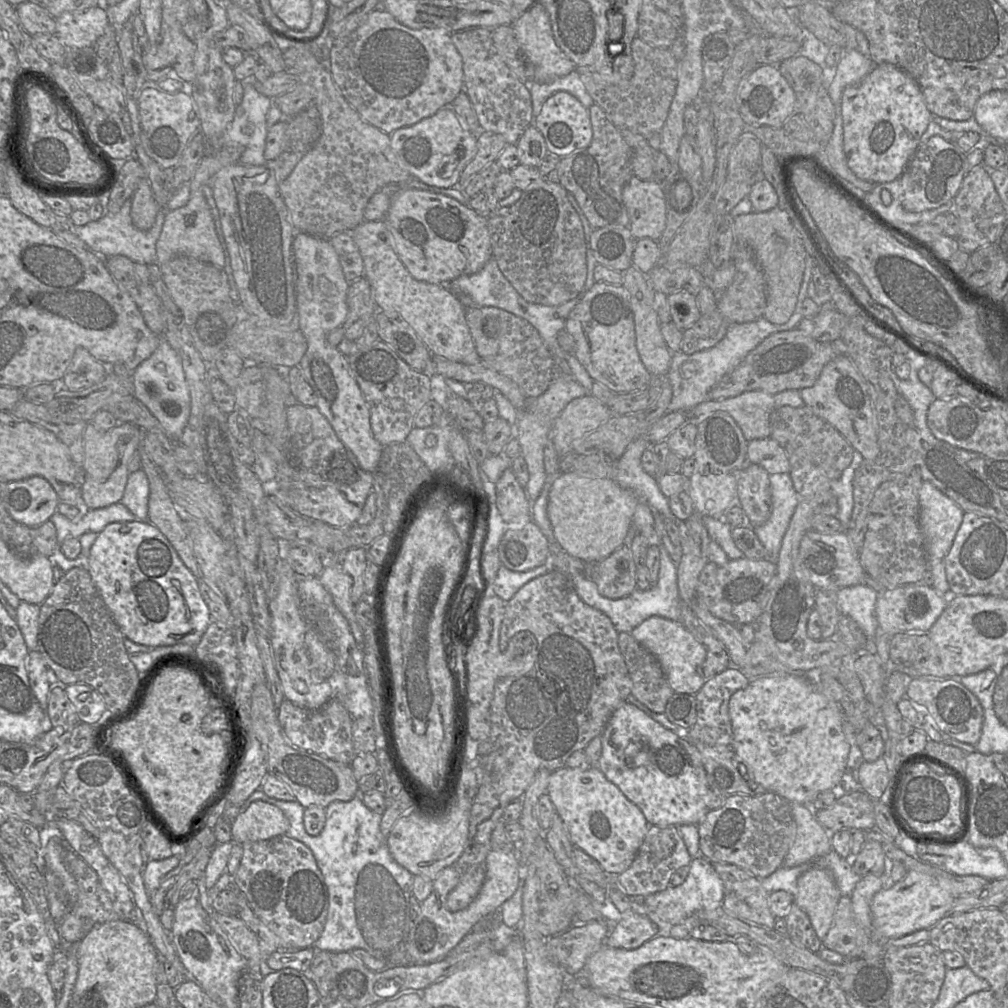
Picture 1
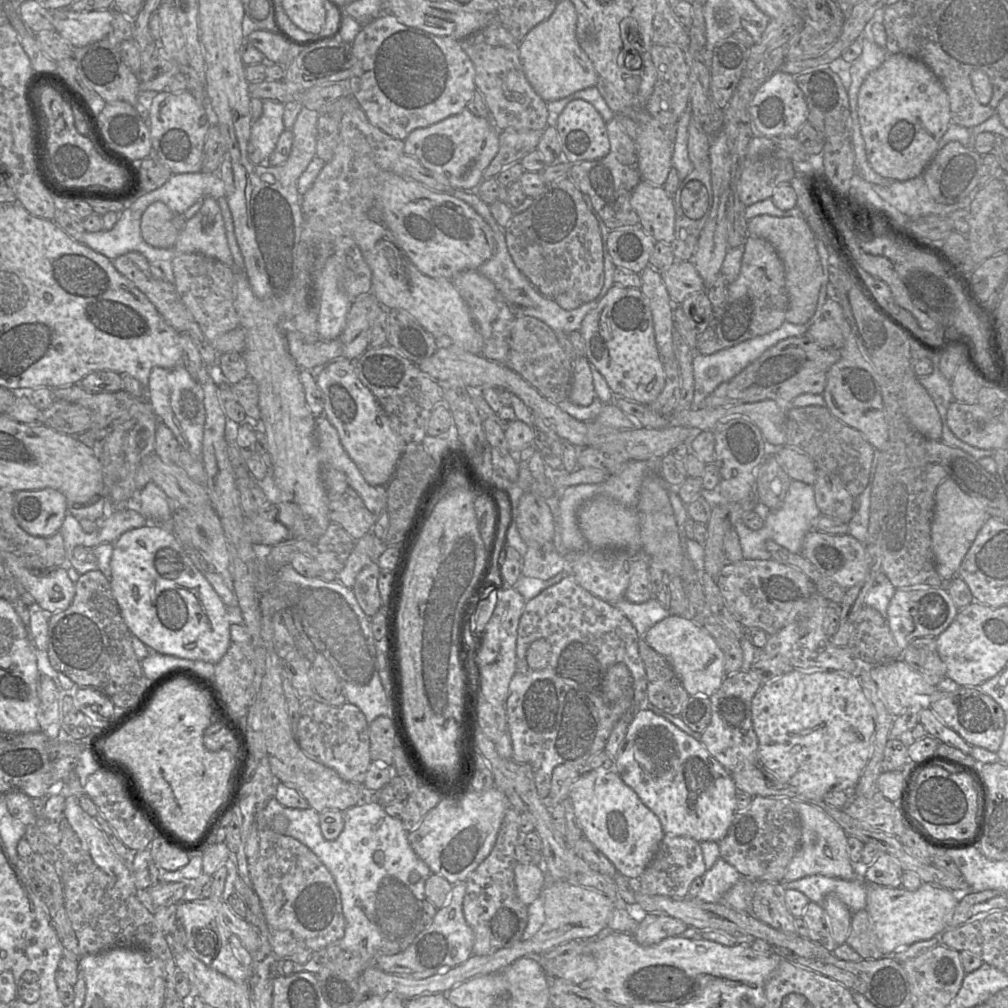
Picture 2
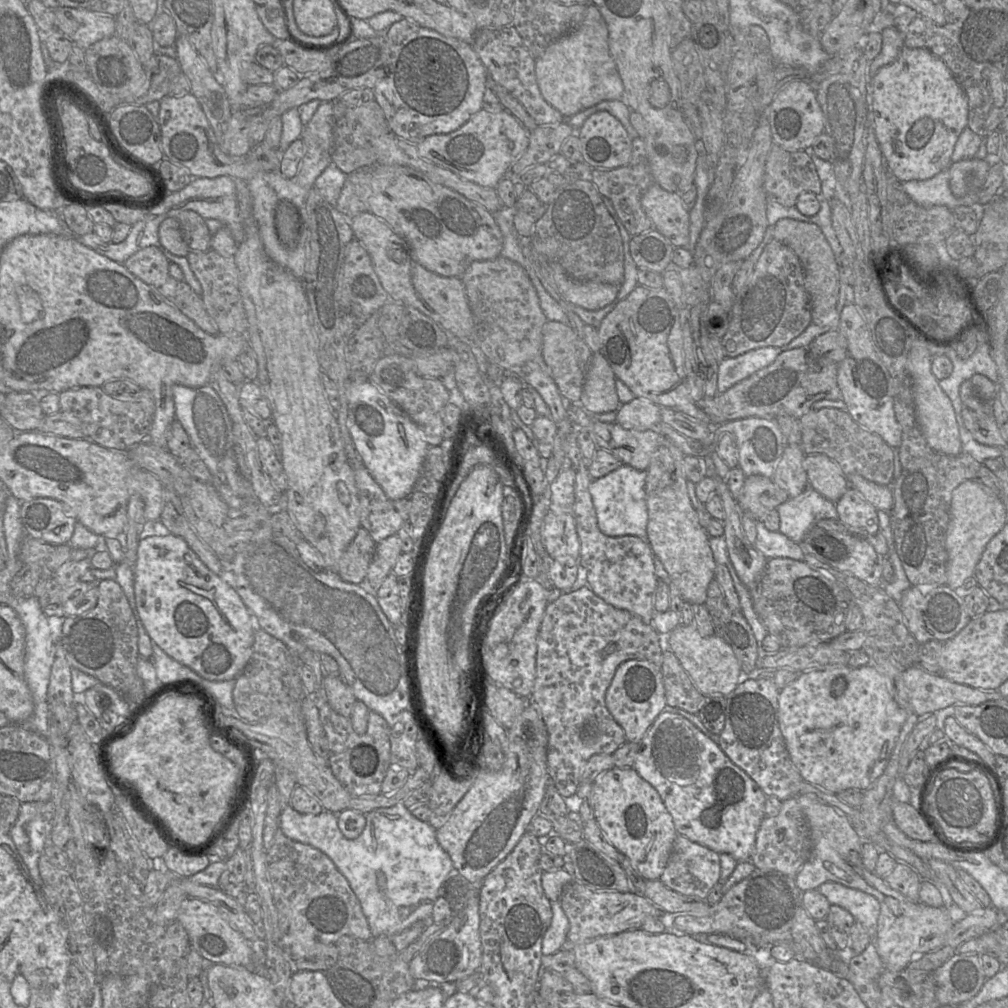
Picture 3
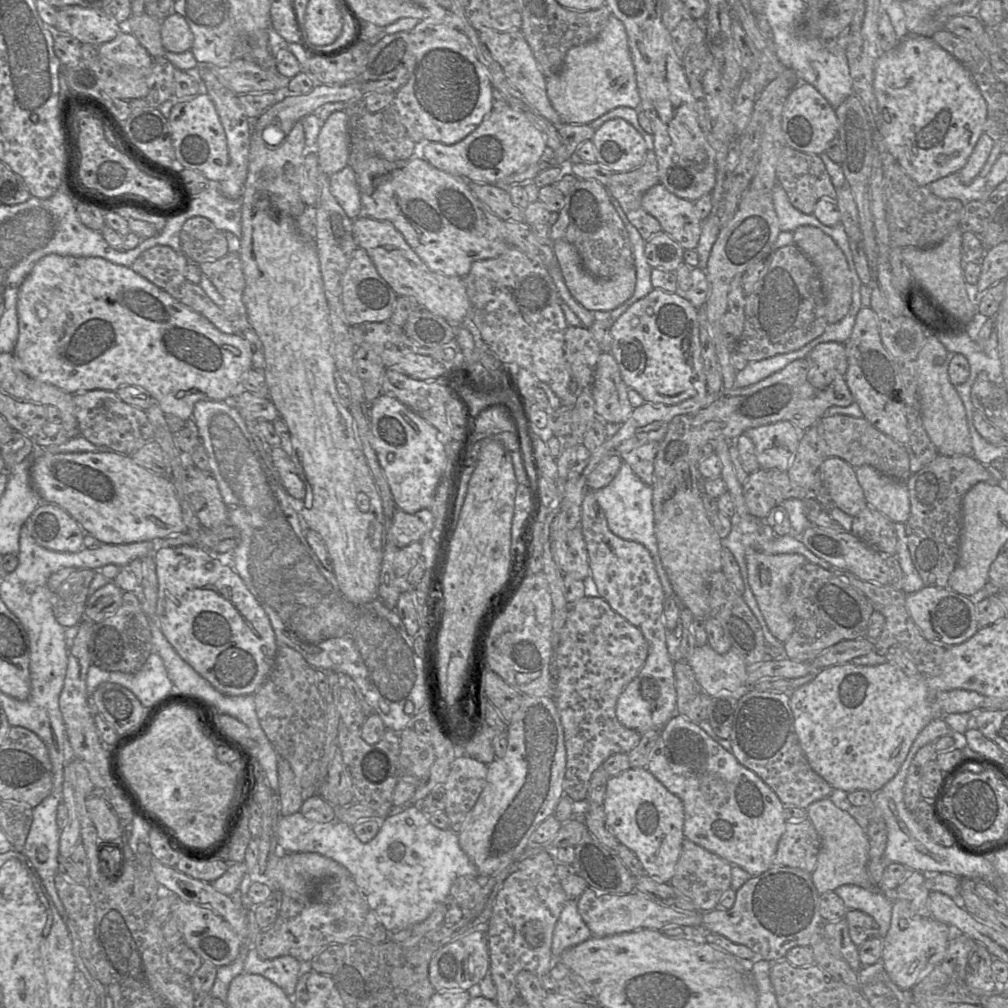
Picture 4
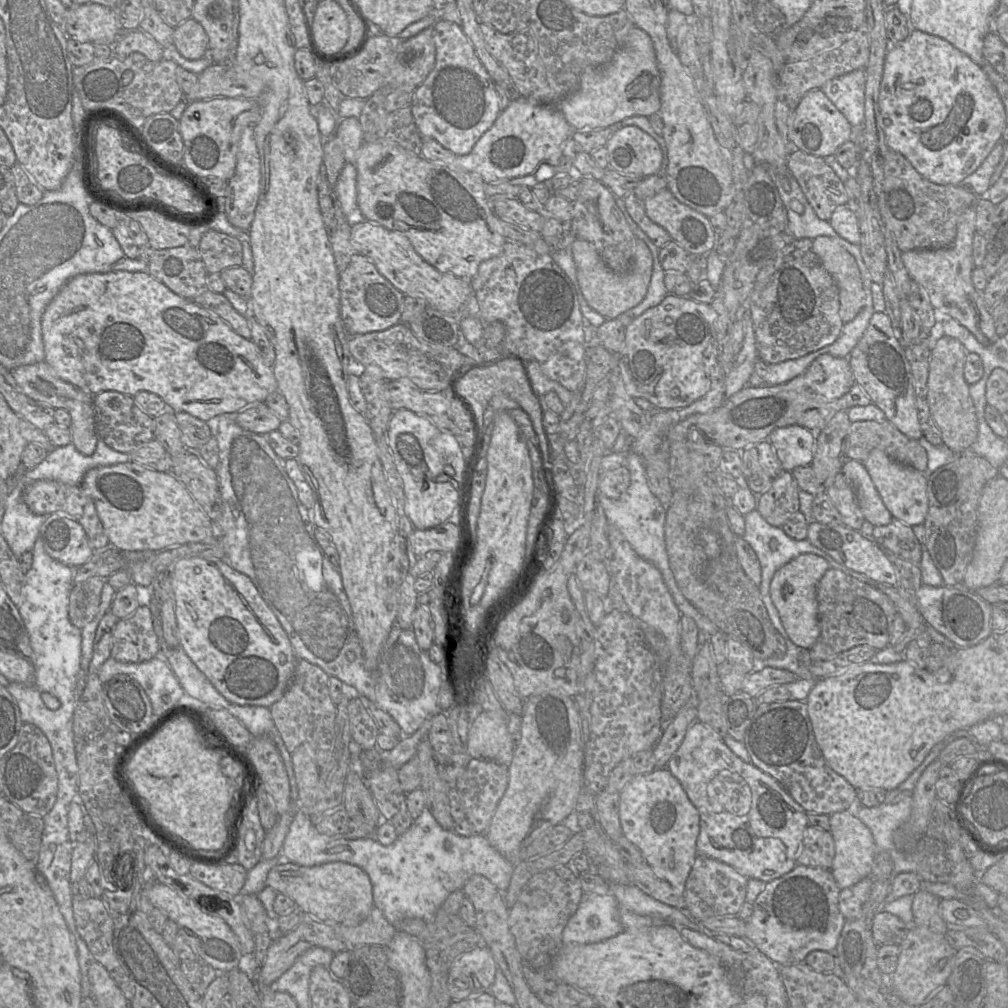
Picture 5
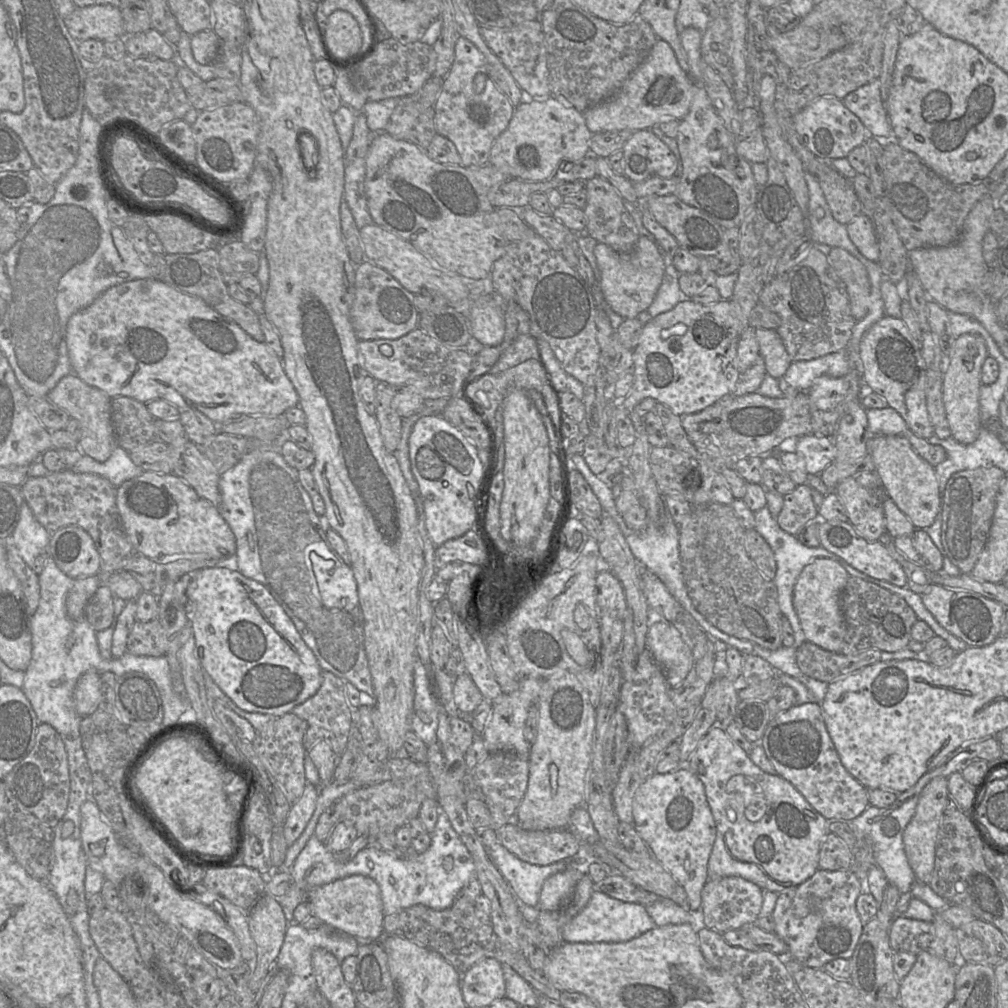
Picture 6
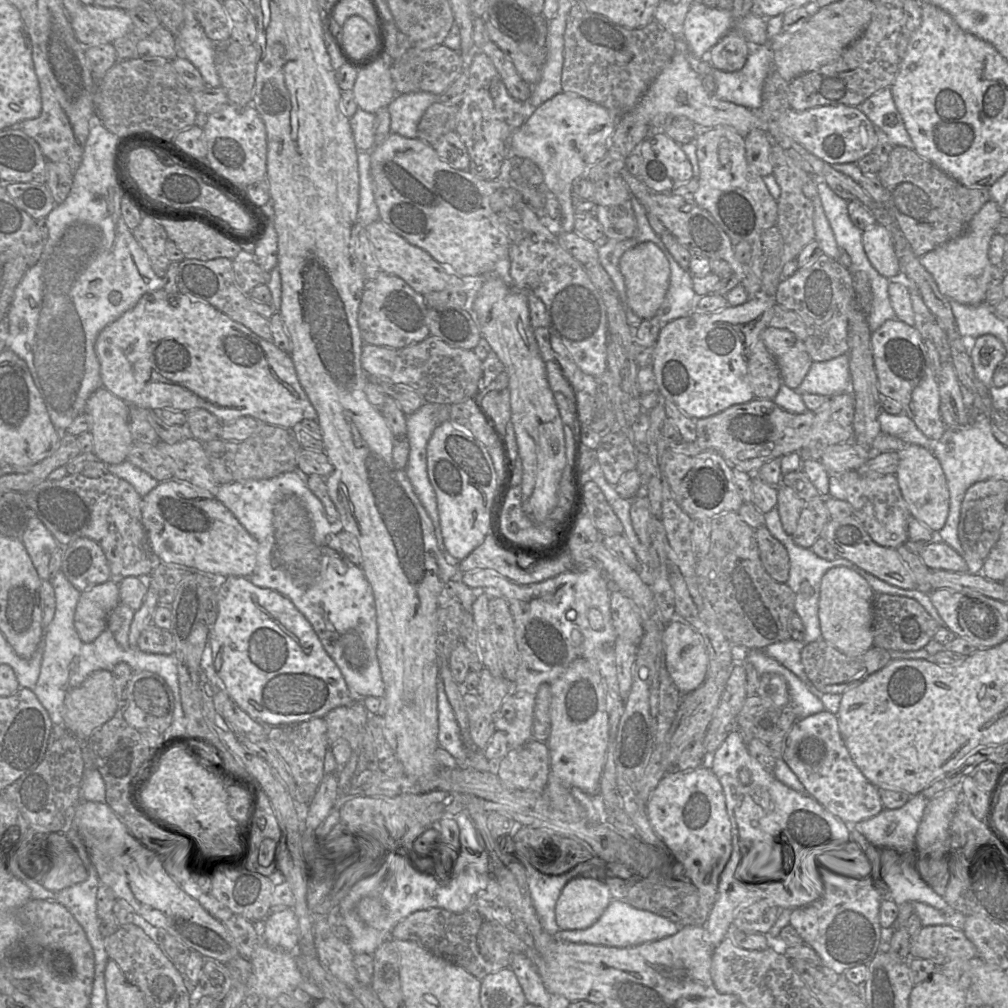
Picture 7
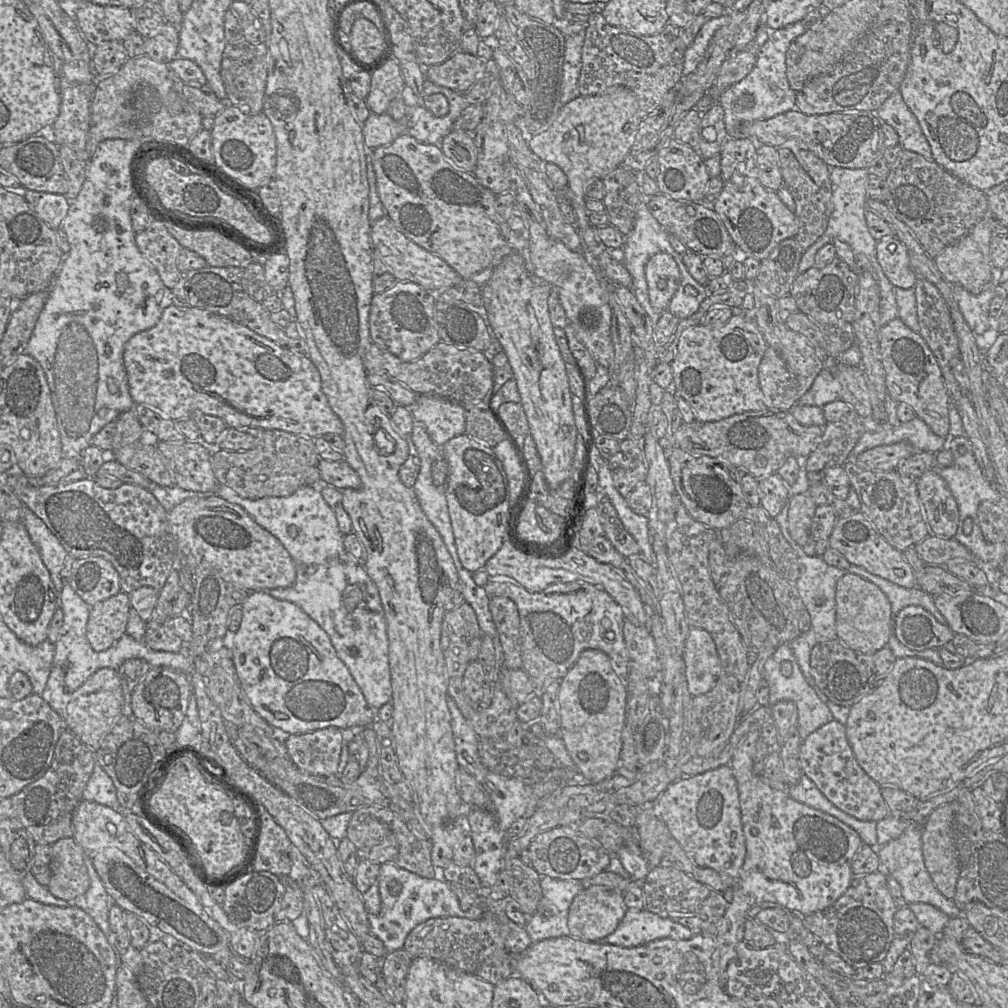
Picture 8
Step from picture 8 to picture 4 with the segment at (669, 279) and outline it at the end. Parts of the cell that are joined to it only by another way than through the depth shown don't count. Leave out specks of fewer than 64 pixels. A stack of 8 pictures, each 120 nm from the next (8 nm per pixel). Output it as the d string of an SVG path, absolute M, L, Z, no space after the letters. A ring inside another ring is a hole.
M564 240L555 241L552 250L568 290L584 308L590 311L609 311L622 305L633 295L636 285L634 256L625 273L610 278L597 278L592 276L583 267L579 252L571 243Z

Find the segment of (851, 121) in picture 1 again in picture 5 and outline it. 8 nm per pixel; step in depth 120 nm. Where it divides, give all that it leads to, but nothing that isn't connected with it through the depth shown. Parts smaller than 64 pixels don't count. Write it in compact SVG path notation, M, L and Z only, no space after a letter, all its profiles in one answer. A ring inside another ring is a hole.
M918 30L911 31L904 41L890 45L884 63L878 104L883 121L883 131L890 149L902 154L924 178L939 185L961 185L969 175L977 170L994 146L1002 140L1006 127L1006 114L1002 100L982 68L946 40Z

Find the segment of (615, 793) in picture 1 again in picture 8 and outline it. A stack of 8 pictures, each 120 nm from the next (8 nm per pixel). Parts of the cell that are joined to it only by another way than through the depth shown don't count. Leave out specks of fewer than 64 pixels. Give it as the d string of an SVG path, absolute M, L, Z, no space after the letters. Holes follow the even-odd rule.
M730 765L673 782L652 804L652 812L664 822L671 836L697 865L737 879L746 856L746 841L742 826L738 785Z

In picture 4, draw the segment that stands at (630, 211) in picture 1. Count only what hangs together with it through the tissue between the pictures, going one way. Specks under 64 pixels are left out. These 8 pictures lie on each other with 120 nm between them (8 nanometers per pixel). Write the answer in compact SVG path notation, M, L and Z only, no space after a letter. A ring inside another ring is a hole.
M658 183L642 197L642 208L654 217L660 223L662 231L667 233L683 249L696 249L701 234L701 221L696 214L693 202L675 196Z

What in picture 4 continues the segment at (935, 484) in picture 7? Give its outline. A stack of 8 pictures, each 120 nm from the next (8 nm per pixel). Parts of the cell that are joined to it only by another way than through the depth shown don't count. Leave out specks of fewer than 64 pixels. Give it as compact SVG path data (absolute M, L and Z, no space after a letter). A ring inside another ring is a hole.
M869 465L855 468L867 504L894 523L905 523L910 515L910 501L906 483L886 476Z

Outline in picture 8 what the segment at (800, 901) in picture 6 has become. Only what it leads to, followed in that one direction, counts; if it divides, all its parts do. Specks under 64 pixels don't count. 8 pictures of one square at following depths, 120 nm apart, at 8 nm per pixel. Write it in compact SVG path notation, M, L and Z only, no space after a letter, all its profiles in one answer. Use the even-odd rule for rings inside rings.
M883 872L855 875L844 894L830 907L803 916L805 926L817 936L829 951L837 954L854 969L882 963L896 936L893 917L899 905L888 890Z

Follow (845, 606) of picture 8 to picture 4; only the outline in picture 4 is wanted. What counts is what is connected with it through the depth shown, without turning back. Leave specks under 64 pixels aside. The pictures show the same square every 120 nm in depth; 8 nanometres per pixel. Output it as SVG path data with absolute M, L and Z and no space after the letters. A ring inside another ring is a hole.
M747 548L745 561L748 583L765 622L771 633L784 643L795 628L793 617L790 614L790 605L787 601L791 576L795 570L809 562L800 554L769 555L752 548Z

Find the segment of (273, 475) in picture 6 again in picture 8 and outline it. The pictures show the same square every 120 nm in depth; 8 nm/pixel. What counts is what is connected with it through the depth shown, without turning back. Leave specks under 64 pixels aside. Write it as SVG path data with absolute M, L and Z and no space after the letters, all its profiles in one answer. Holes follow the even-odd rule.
M218 484L215 495L242 507L259 526L276 537L292 557L296 566L295 583L286 588L268 589L265 592L278 600L297 605L328 634L337 656L347 666L365 700L375 712L391 702L389 641L379 592L364 567L345 551L344 534L339 529L334 511L324 500L319 488L303 485L287 497L247 499L240 497L231 488Z

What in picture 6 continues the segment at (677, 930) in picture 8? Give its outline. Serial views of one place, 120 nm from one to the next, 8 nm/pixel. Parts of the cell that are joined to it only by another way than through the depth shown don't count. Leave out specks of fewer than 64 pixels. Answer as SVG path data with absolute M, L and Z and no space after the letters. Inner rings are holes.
M594 890L586 907L564 927L563 943L623 943L655 927L643 905L613 899Z

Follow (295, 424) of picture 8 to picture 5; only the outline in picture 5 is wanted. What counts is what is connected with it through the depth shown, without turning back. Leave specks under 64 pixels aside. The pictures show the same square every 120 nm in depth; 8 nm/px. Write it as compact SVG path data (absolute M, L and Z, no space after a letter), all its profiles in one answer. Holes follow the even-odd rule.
M112 271L81 274L72 278L46 307L41 318L41 333L45 352L44 362L60 379L92 395L104 391L116 391L134 396L141 391L147 391L159 396L171 411L185 412L206 422L218 415L238 413L254 402L264 403L271 393L278 391L272 366L264 362L258 347L250 339L241 337L218 315L178 296L147 272Z

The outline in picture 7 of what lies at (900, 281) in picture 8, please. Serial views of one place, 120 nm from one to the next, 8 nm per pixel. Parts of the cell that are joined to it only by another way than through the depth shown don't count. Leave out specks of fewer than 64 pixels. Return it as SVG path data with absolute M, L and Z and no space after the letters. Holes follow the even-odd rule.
M880 223L863 231L862 242L872 265L887 279L900 273L893 238L890 232Z

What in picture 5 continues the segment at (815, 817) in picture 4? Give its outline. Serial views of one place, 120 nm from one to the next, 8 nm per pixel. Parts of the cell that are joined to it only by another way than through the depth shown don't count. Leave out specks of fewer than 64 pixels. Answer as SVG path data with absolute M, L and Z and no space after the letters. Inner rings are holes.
M848 811L829 816L830 833L835 843L835 857L830 869L840 889L852 888L861 880L872 876L876 844L869 828Z

